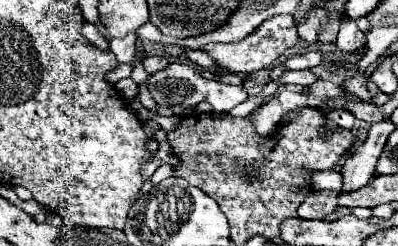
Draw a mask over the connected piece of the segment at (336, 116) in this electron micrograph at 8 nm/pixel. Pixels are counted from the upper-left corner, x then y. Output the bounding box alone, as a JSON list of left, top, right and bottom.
[327,109,355,129]

